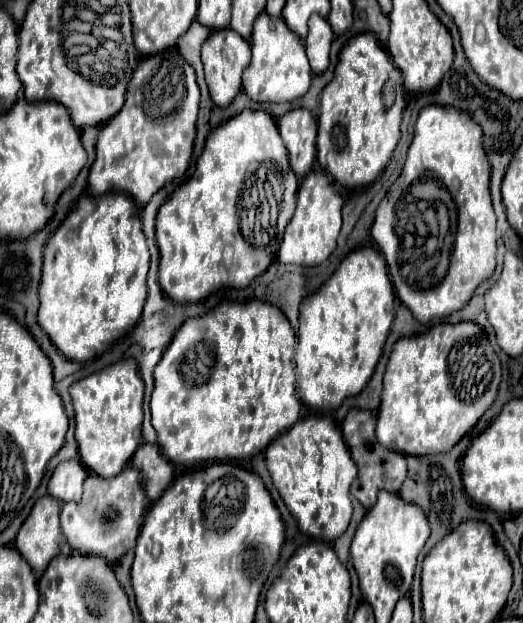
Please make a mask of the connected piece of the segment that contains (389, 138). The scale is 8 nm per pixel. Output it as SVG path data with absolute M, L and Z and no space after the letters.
M361 32L351 38L339 52L339 62L333 80L323 88L321 112L317 118L317 160L321 168L333 176L335 182L349 188L359 188L371 184L387 166L397 142L399 126L405 108L405 90L401 82L401 72L395 68L389 54L379 46L375 34Z

